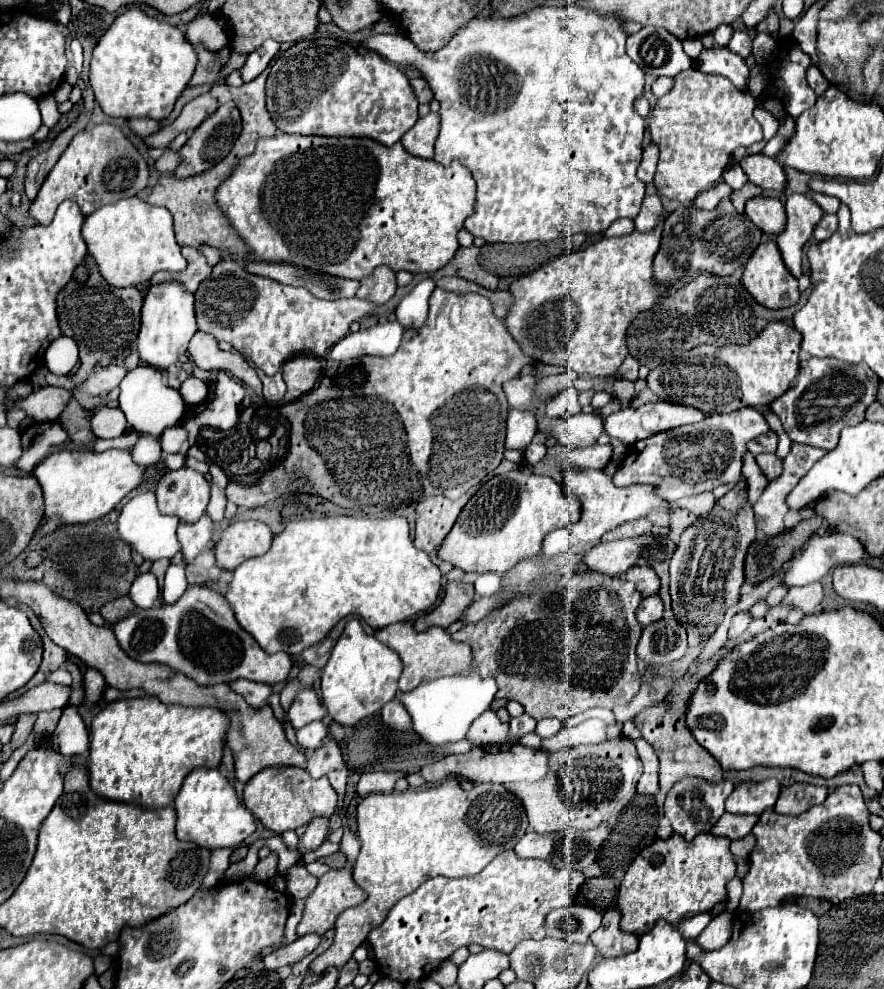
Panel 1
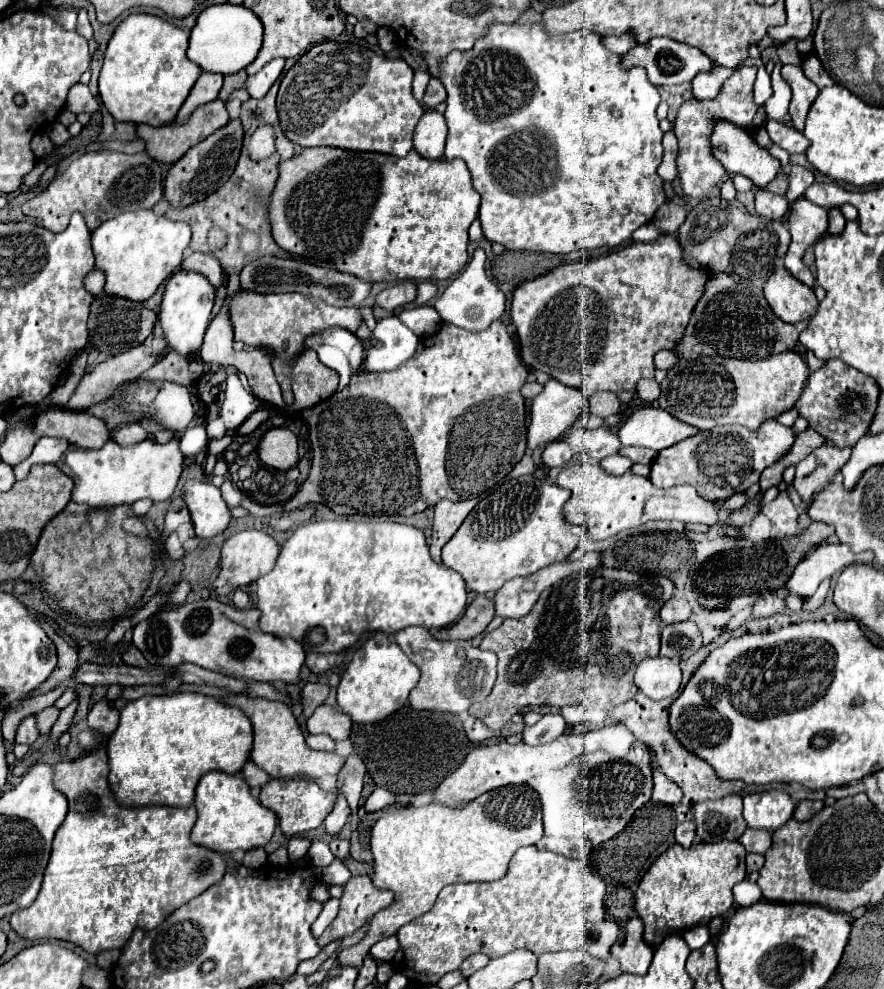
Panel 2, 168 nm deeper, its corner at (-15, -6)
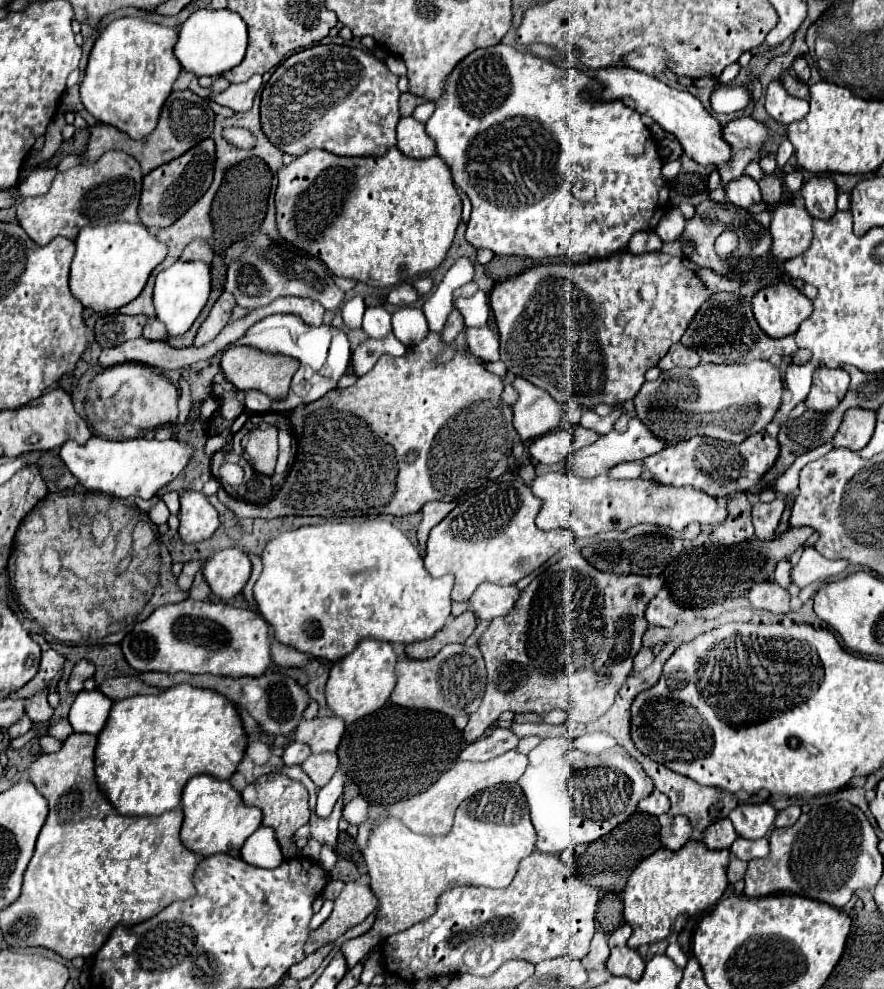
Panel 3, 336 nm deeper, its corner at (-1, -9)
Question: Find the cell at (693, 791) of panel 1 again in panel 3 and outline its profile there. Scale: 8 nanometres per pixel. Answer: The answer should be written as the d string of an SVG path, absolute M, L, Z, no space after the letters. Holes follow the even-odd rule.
M720 818L720 820L710 822L710 826L700 836L700 840L708 848L714 848L714 850L730 848L736 838L738 838L738 834L736 834L736 830L734 830L734 826L732 826L732 822L728 818Z

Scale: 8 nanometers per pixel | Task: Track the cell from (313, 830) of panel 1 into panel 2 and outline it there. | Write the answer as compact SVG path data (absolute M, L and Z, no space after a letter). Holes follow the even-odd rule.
M338 793L338 795L336 795L336 803L334 803L334 809L332 809L332 813L326 817L326 821L324 821L326 831L332 833L332 835L338 833L338 831L346 825L348 815L350 815L350 807L348 807L344 795Z

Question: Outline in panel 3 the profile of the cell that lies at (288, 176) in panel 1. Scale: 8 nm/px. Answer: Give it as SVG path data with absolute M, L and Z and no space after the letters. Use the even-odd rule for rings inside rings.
M398 148L386 156L346 158L326 150L310 150L278 170L276 226L280 236L300 252L322 260L334 276L354 278L374 288L388 288L404 280L436 270L454 240L462 216L462 200L456 192L450 168L440 156L412 160Z

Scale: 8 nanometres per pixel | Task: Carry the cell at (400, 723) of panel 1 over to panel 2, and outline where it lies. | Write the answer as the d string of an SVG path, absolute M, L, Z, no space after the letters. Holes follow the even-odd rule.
M408 627L396 633L396 643L408 655L408 659L420 669L420 681L410 691L410 703L414 709L428 709L428 711L444 711L444 713L464 713L472 703L482 703L496 681L496 655L478 647L472 647L470 641L436 641L428 631L422 627Z

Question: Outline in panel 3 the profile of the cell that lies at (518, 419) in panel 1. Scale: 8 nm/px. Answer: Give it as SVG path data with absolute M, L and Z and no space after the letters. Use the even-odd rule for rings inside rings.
M516 378L514 388L520 394L518 402L512 406L514 428L522 442L540 438L560 428L560 422L562 422L560 402L554 402L550 394L546 394L542 388L534 386L524 378Z

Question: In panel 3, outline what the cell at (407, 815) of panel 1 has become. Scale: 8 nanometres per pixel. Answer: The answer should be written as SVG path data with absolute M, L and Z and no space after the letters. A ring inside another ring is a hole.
M498 784L494 786L494 822L486 822L486 790L482 790L478 792L478 818L470 814L468 798L458 806L452 830L434 838L412 832L398 818L384 818L370 832L366 848L362 850L362 858L368 866L370 888L378 896L380 906L376 920L366 934L342 944L340 950L348 968L358 964L388 936L432 916L438 894L454 886L506 888L518 870L518 862L534 852L536 842L530 814L522 814L522 806L528 804L518 784Z

